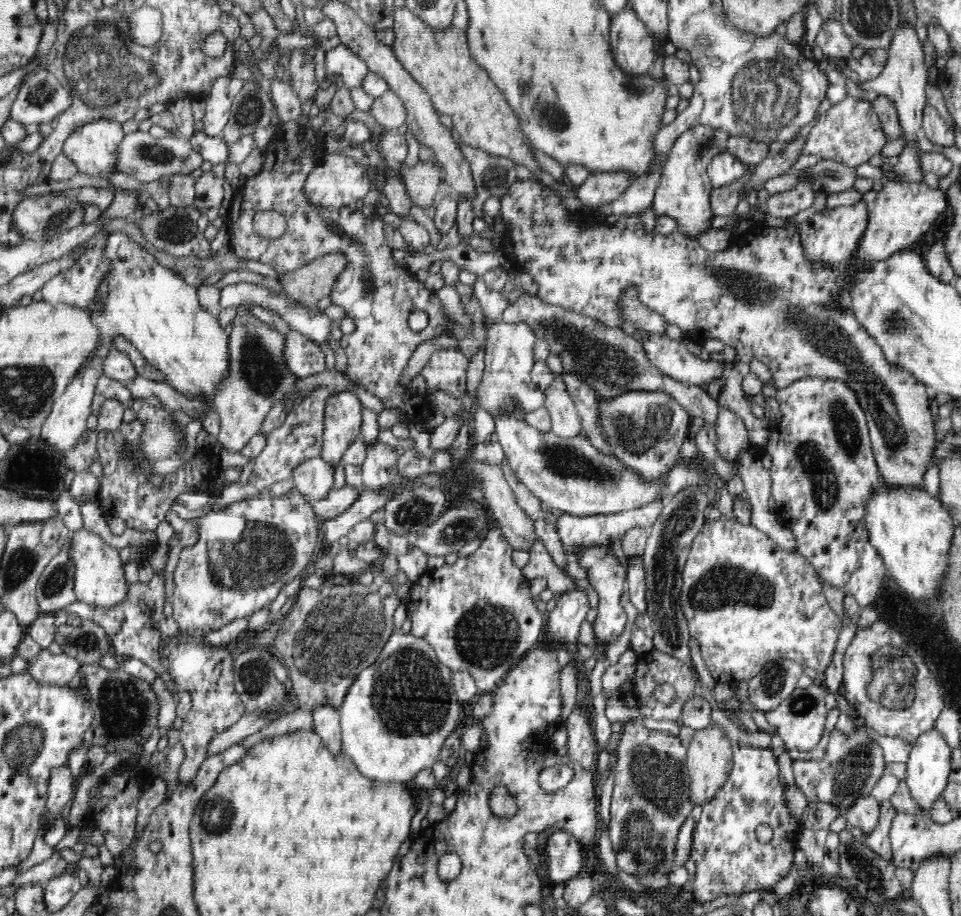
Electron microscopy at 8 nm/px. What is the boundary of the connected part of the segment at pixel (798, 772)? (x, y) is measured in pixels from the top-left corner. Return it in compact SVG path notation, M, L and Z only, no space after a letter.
M856 726L850 736L833 730L822 759L794 759L791 767L795 785L804 792L809 802L827 802L838 808L840 816L844 816L860 796L871 795L876 781L886 771L885 763L879 743L866 734L864 726Z

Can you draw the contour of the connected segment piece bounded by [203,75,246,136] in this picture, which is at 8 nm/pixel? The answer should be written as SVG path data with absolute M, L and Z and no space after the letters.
M232 75L222 76L214 82L210 95L206 99L203 132L207 136L222 134L231 116L234 98L244 88L245 82L244 80L232 78Z

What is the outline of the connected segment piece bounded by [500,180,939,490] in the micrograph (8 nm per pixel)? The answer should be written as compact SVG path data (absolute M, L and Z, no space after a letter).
M518 181L514 182L506 194L500 197L501 210L500 214L504 219L506 225L510 225L510 230L506 229L506 233L502 238L503 251L511 259L514 264L514 270L521 272L528 272L532 276L533 280L538 282L537 296L547 303L558 305L562 308L572 309L574 312L578 312L584 316L592 317L600 321L600 323L606 323L608 327L620 327L624 321L623 314L619 310L619 304L617 300L619 296L631 286L638 289L638 299L642 301L642 304L646 305L646 308L661 314L668 324L674 324L678 326L684 332L690 334L696 334L698 340L702 338L718 338L725 345L733 346L737 350L737 360L744 362L748 365L753 358L764 363L768 366L772 373L772 379L775 384L775 388L780 391L786 388L791 382L805 377L806 375L820 375L820 377L832 377L838 378L840 381L846 381L846 385L850 385L858 396L858 402L864 409L866 420L868 423L871 445L875 462L879 468L879 477L881 482L887 485L887 488L901 490L901 489L917 489L924 490L924 474L928 470L930 464L938 464L938 458L934 457L934 448L936 448L936 433L934 432L934 417L930 413L930 395L927 386L920 384L913 374L907 372L907 370L901 367L890 365L886 361L882 349L879 348L878 343L866 332L866 329L857 321L855 314L850 309L850 303L844 300L841 302L839 295L834 297L834 290L837 286L837 274L827 268L827 266L815 264L805 258L803 249L801 248L801 240L799 240L798 228L794 226L782 227L782 228L770 228L767 227L762 230L758 235L748 230L736 240L732 240L728 248L718 252L711 252L700 247L698 241L691 240L690 237L685 236L684 230L680 228L676 229L672 234L664 236L656 230L651 233L645 231L643 222L639 217L621 216L618 218L611 218L607 223L602 224L599 228L583 228L589 220L599 221L602 218L603 213L598 212L602 210L602 206L596 206L596 208L588 208L588 206L582 206L579 210L572 212L566 206L564 199L555 191L546 187L543 183L532 181Z

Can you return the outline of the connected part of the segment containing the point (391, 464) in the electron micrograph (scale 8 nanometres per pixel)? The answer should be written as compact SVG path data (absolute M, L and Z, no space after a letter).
M376 440L371 445L366 444L366 456L364 462L361 464L361 475L364 488L372 492L378 492L378 490L382 490L382 488L386 488L386 486L399 484L404 478L402 478L401 474L396 470L398 457L394 448L381 441Z

